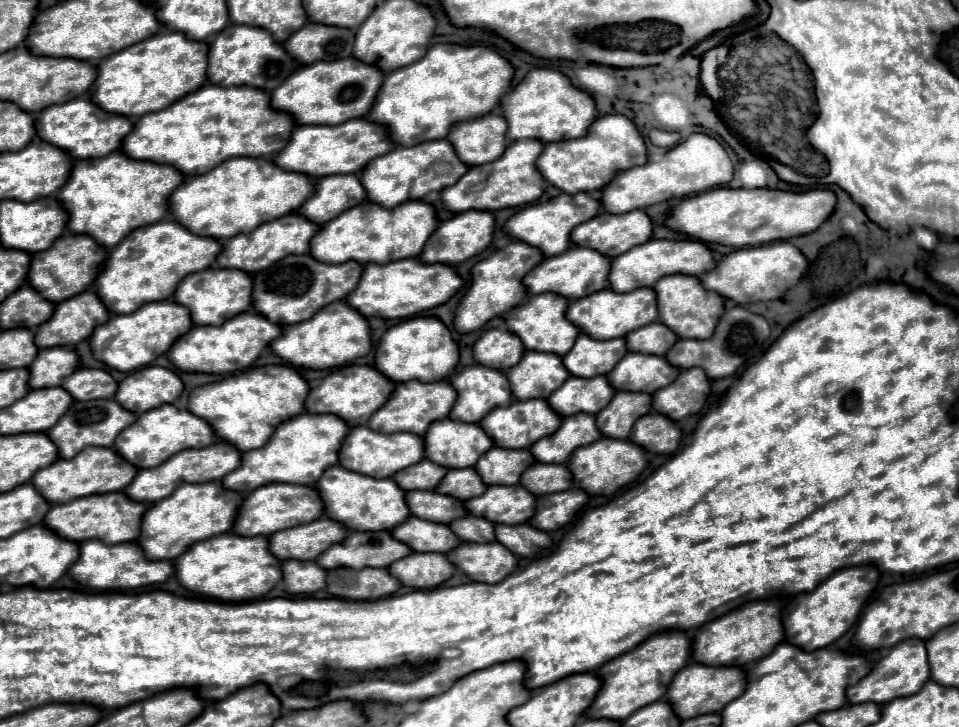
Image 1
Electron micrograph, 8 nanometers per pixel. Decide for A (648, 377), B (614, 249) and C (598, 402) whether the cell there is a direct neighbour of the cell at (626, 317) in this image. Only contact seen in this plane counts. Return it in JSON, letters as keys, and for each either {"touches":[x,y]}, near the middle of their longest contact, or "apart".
{"A":"apart","B":"apart","C":"apart"}

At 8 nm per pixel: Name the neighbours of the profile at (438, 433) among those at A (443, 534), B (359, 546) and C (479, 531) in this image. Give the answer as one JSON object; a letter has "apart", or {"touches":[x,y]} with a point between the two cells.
{"A":"apart","B":"apart","C":"apart"}

